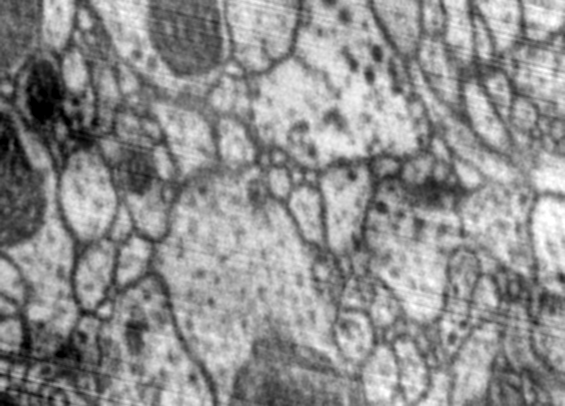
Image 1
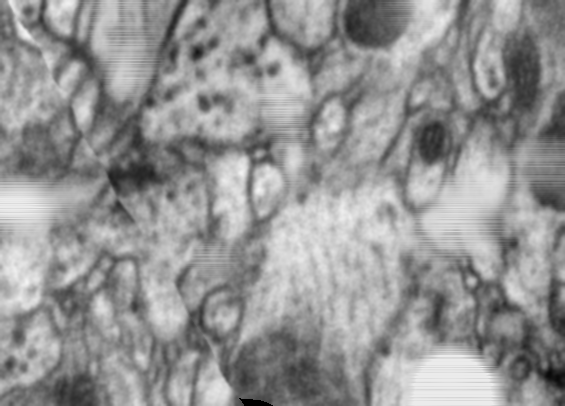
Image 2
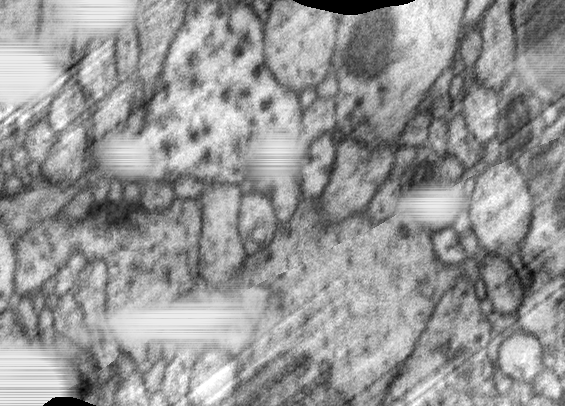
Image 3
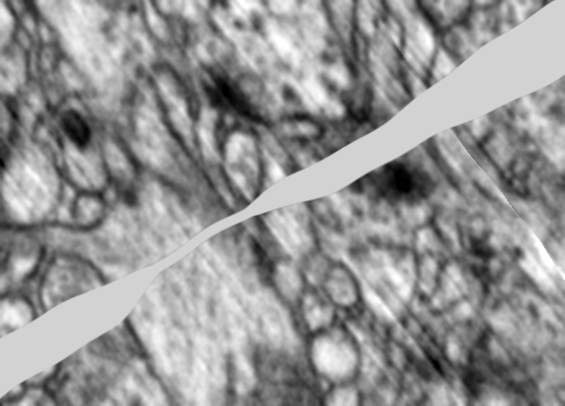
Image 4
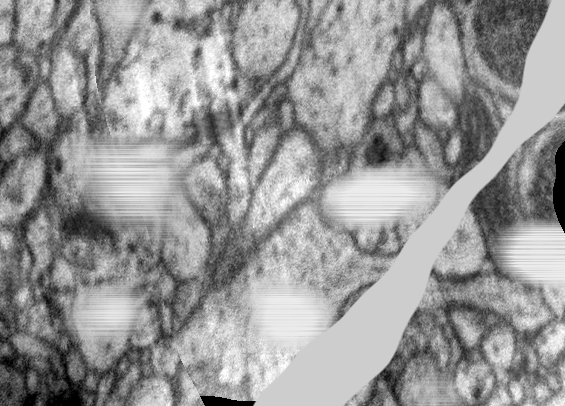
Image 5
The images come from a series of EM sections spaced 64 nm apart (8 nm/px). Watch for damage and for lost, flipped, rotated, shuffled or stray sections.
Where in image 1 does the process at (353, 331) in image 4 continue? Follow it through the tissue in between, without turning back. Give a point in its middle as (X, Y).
(413, 376)

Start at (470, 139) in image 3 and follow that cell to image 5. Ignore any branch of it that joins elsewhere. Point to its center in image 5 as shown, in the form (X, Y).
(432, 143)

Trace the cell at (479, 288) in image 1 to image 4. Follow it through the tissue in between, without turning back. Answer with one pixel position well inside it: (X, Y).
(451, 286)

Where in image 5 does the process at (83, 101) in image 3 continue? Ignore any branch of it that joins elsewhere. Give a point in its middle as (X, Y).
(41, 117)

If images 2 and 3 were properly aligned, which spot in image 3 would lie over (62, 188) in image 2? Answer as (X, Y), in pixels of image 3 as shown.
(35, 188)

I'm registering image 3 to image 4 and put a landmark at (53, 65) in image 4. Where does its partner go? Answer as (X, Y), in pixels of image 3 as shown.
(437, 118)

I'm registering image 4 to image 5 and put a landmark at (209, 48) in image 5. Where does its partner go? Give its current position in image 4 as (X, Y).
(241, 8)

